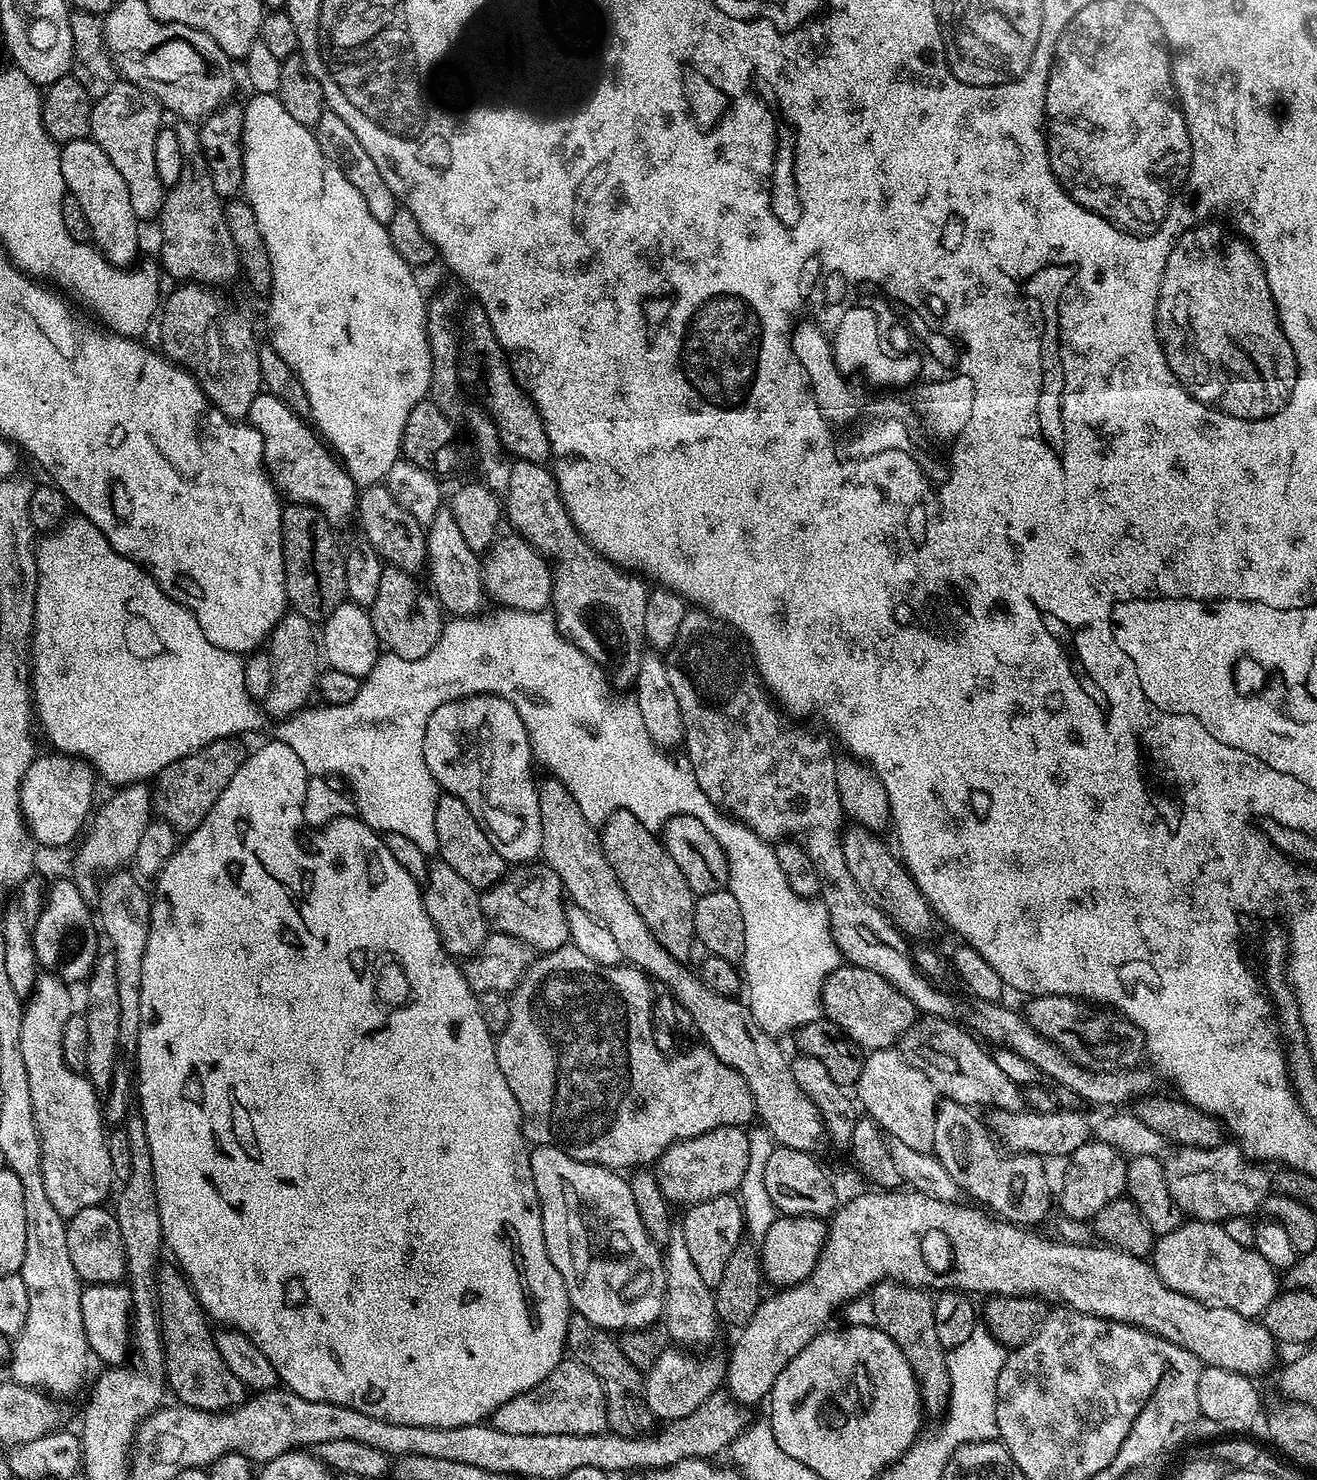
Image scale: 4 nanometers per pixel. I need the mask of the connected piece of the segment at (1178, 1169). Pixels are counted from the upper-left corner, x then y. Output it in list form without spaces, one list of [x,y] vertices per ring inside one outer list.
[[[1225,1142],[1217,1148],[1182,1148],[1173,1153],[1169,1160],[1163,1161],[1166,1186],[1170,1190],[1170,1198],[1174,1198],[1181,1213],[1193,1220],[1223,1222],[1235,1216],[1252,1216],[1272,1192],[1272,1176],[1264,1169],[1267,1167],[1253,1166],[1235,1143]]]

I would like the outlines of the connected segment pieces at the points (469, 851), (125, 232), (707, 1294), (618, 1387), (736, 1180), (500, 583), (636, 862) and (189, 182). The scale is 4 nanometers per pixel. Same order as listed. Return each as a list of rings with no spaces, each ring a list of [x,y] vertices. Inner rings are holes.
[[[441,795],[436,801],[434,810],[434,831],[438,833],[438,856],[445,860],[470,886],[477,890],[487,890],[504,877],[506,862],[494,846],[490,846],[490,838],[482,830],[480,823],[466,810],[466,802],[457,796]]]
[[[91,138],[72,140],[61,147],[60,161],[67,195],[78,198],[78,206],[82,206],[86,222],[90,222],[91,243],[112,264],[131,265],[131,260],[140,252],[142,224],[136,219],[134,206],[130,206],[130,190],[126,190],[126,182],[122,174],[118,174],[114,162],[106,158],[106,150]]]
[[[676,1226],[669,1231],[666,1247],[668,1247],[668,1252],[666,1248],[664,1256],[666,1294],[662,1323],[668,1329],[669,1337],[677,1345],[693,1350],[692,1348],[698,1347],[699,1344],[710,1343],[716,1336],[716,1328],[718,1329],[716,1298],[710,1285],[702,1282],[698,1269],[690,1259],[690,1249],[686,1246],[683,1227]]]
[[[573,1314],[568,1319],[566,1352],[573,1360],[586,1366],[600,1380],[606,1402],[607,1431],[618,1436],[646,1436],[654,1428],[654,1417],[644,1397],[645,1373],[635,1368],[622,1354],[617,1337],[606,1328],[594,1326],[586,1318]]]
[[[743,1127],[715,1128],[693,1140],[678,1140],[655,1161],[656,1181],[673,1205],[691,1206],[702,1200],[733,1195],[745,1177],[750,1159],[748,1132]]]
[[[501,535],[483,557],[484,588],[489,597],[500,603],[499,607],[513,612],[543,612],[552,603],[552,570],[548,561],[521,536]]]
[[[615,812],[599,829],[600,845],[604,856],[614,866],[626,898],[634,902],[634,910],[642,914],[646,926],[658,938],[658,942],[681,962],[687,961],[690,942],[696,938],[694,930],[694,906],[696,896],[690,890],[682,870],[678,870],[674,858],[664,849],[661,837],[648,831],[634,814]]]
[[[180,122],[175,125],[178,142],[182,145],[182,178],[172,188],[167,189],[164,205],[158,217],[160,224],[160,260],[164,268],[176,279],[176,282],[195,282],[209,286],[224,286],[235,276],[241,275],[240,259],[234,246],[234,238],[230,238],[230,228],[226,226],[224,217],[225,201],[214,190],[214,182],[210,182],[210,170],[206,166],[206,158],[200,145],[200,130],[195,123]]]

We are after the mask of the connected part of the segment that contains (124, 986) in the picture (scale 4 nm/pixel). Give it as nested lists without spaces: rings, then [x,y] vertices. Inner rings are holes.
[[[121,870],[111,873],[98,888],[98,928],[103,939],[104,936],[108,939],[107,947],[114,954],[118,970],[118,1038],[120,1051],[124,1054],[135,1053],[142,1022],[142,954],[146,952],[148,919],[152,909],[149,893],[144,893],[139,883],[143,884],[131,871]]]

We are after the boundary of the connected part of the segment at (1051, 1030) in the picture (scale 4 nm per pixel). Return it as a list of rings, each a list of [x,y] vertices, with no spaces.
[[[1034,996],[1027,1001],[1026,1019],[1042,1038],[1054,1042],[1083,1068],[1099,1072],[1126,1072],[1145,1059],[1144,1036],[1138,1026],[1107,1006],[1093,1006],[1074,996]]]

